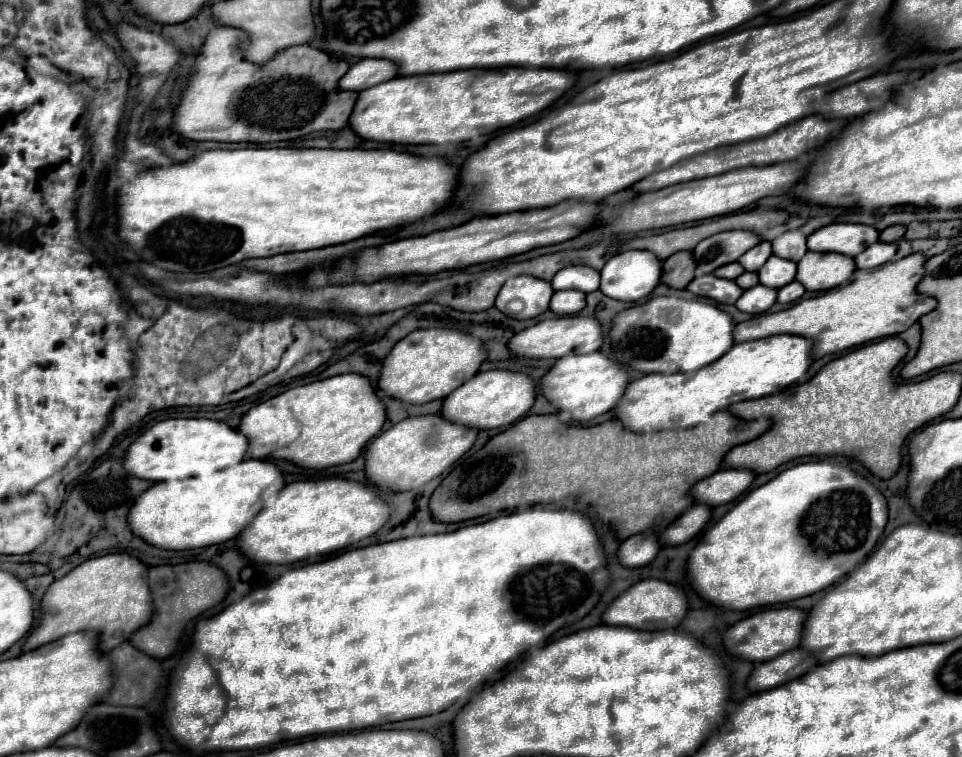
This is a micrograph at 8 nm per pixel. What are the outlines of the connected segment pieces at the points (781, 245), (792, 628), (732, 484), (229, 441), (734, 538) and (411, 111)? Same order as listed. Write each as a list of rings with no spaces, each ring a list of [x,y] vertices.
[[[792,230],[792,232],[784,232],[782,236],[778,236],[774,242],[772,242],[772,252],[780,258],[786,258],[786,260],[792,260],[792,262],[798,262],[806,252],[806,236],[798,230]]]
[[[768,608],[730,626],[722,636],[722,644],[734,656],[740,656],[750,662],[766,662],[788,650],[798,648],[800,630],[804,628],[804,618],[806,612],[798,608]]]
[[[718,470],[716,474],[696,482],[692,486],[694,504],[708,504],[710,508],[722,506],[738,498],[754,480],[750,470]]]
[[[168,418],[156,422],[130,444],[122,466],[124,472],[132,478],[150,482],[178,480],[188,476],[212,474],[216,470],[224,470],[232,464],[238,464],[244,460],[246,450],[248,440],[224,422],[206,418]]]
[[[806,462],[754,488],[714,522],[686,564],[690,588],[726,610],[786,604],[816,594],[852,572],[878,542],[888,520],[884,496],[856,472],[830,462]]]
[[[504,66],[504,68],[470,68],[454,70],[444,74],[418,74],[408,78],[394,78],[362,90],[354,106],[354,126],[352,116],[348,126],[362,140],[382,142],[382,144],[444,144],[444,142],[464,142],[476,136],[492,134],[498,128],[516,124],[528,116],[538,114],[556,102],[562,94],[574,84],[574,74],[556,68],[522,68],[522,66]]]

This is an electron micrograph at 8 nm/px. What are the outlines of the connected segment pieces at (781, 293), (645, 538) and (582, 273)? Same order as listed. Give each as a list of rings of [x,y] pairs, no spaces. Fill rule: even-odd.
[[[794,280],[794,282],[790,282],[788,286],[784,286],[784,288],[778,290],[778,302],[780,302],[780,304],[792,304],[792,302],[800,300],[802,294],[804,294],[804,286]]]
[[[636,534],[620,544],[616,556],[620,564],[626,568],[640,568],[650,564],[658,552],[660,552],[660,542],[656,534]]]
[[[568,266],[562,268],[552,278],[554,290],[580,290],[584,294],[596,292],[600,284],[600,272],[590,270],[588,266]]]

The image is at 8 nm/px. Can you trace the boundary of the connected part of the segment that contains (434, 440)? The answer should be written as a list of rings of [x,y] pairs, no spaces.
[[[438,414],[432,416],[410,416],[390,430],[382,432],[372,440],[366,448],[366,478],[378,486],[380,490],[390,492],[408,492],[416,490],[432,478],[446,472],[458,458],[462,458],[474,444],[478,430],[456,426],[452,422],[442,420]]]

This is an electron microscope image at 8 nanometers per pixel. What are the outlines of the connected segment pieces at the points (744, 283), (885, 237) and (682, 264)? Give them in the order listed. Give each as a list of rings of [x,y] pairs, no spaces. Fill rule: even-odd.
[[[744,272],[740,278],[736,278],[734,280],[742,290],[748,290],[748,288],[752,288],[752,286],[756,286],[758,284],[758,274],[756,272]]]
[[[890,226],[890,228],[880,232],[880,242],[888,242],[888,244],[898,242],[898,240],[904,238],[904,232],[906,232],[904,226]]]
[[[692,252],[672,254],[662,264],[660,282],[664,282],[670,288],[682,290],[682,288],[686,288],[694,280],[694,270],[696,270],[696,262],[692,258]]]

